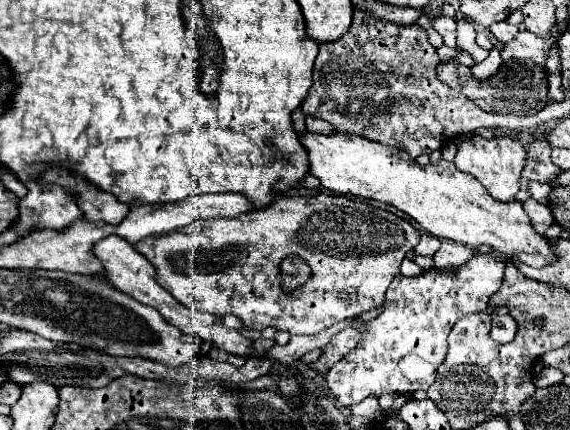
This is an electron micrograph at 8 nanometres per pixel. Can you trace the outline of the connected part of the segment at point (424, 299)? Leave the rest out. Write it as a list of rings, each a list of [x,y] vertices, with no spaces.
[[[474,254],[466,264],[462,264],[460,268],[454,268],[454,270],[430,268],[424,274],[418,274],[412,278],[398,274],[398,278],[394,278],[390,288],[386,290],[386,302],[384,302],[382,314],[378,314],[366,326],[356,326],[358,330],[364,332],[362,340],[340,362],[336,362],[330,368],[330,372],[326,374],[326,384],[330,388],[330,394],[344,406],[352,406],[352,404],[362,402],[368,396],[380,398],[384,392],[412,394],[418,390],[428,390],[436,378],[436,368],[446,358],[446,352],[448,352],[446,338],[448,338],[452,326],[462,316],[474,314],[474,312],[484,312],[488,308],[490,296],[502,284],[504,268],[506,268],[506,264],[496,260],[490,254]]]

